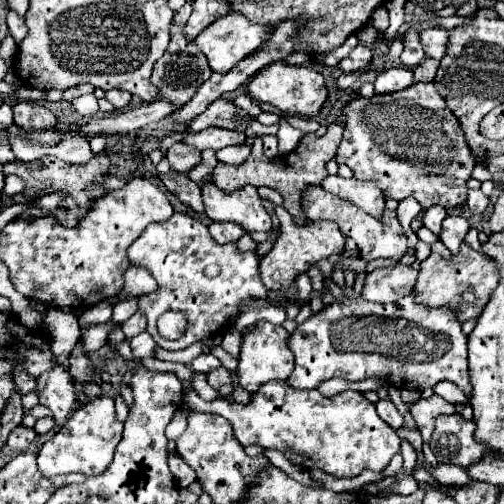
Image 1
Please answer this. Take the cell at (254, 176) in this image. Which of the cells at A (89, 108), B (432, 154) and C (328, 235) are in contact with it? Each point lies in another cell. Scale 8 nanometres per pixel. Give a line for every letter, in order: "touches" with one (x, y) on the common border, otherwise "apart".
A: apart
B: touches (341, 136)
C: touches (292, 216)

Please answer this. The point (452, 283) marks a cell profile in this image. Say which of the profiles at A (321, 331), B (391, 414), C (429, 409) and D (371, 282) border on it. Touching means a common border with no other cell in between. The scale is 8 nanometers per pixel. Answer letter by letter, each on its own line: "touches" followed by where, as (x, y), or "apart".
A: touches (438, 306)
B: apart
C: apart
D: touches (415, 280)

